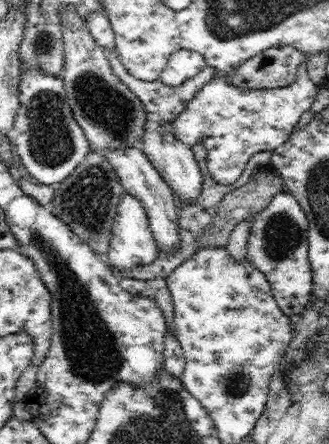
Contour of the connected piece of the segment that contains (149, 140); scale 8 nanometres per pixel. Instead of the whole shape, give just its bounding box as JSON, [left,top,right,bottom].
[142,113,204,202]

